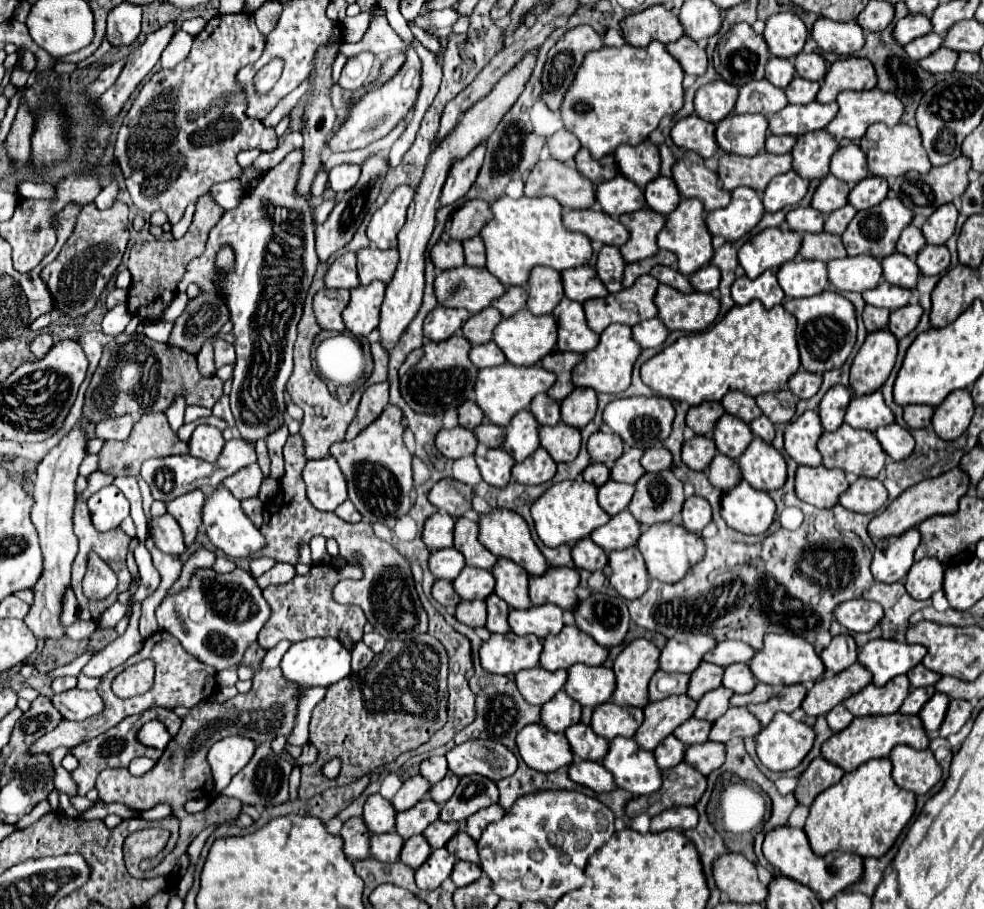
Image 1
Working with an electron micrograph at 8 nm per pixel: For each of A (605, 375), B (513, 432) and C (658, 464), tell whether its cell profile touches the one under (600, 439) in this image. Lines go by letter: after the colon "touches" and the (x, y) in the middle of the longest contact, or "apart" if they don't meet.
A: apart
B: apart
C: apart

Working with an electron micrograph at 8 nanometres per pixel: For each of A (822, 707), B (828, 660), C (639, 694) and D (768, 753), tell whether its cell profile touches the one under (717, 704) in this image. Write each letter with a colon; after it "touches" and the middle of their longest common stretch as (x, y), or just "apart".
A: apart
B: apart
C: apart
D: apart

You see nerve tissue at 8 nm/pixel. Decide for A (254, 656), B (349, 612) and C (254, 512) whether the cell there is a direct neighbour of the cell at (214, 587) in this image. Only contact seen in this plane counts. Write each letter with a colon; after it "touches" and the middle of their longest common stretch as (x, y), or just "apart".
A: touches (246, 651)
B: touches (265, 622)
C: apart

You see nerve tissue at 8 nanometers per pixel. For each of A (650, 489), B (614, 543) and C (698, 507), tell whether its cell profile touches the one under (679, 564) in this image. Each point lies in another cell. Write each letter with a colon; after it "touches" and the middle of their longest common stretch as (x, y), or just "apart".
A: touches (658, 522)
B: touches (639, 536)
C: touches (688, 530)

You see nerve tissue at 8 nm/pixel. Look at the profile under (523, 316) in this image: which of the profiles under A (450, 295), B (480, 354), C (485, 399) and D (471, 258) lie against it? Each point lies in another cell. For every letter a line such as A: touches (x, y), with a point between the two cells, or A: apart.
A: apart
B: touches (499, 349)
C: touches (521, 365)
D: apart

